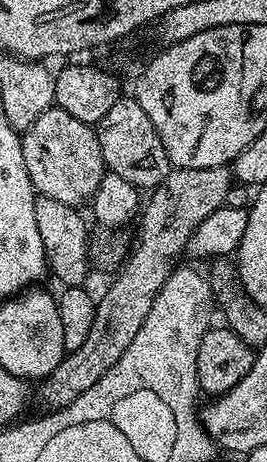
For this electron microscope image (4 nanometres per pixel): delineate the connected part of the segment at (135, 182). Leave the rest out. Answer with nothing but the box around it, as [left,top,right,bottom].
[96,98,172,192]

